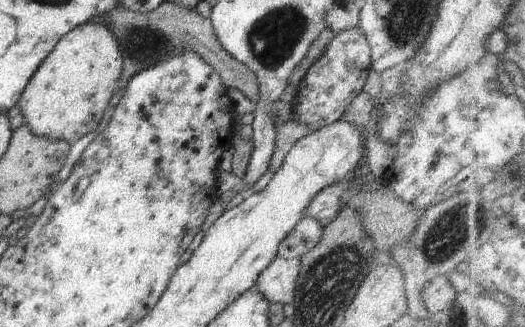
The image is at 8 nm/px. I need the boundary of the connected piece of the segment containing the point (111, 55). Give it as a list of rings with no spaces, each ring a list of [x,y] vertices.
[[[91,22],[77,26],[57,42],[23,90],[17,106],[23,112],[24,125],[29,126],[35,136],[43,136],[49,140],[65,140],[73,145],[85,134],[97,129],[109,101],[119,88],[118,80],[121,78],[123,64],[123,54],[111,28]]]

